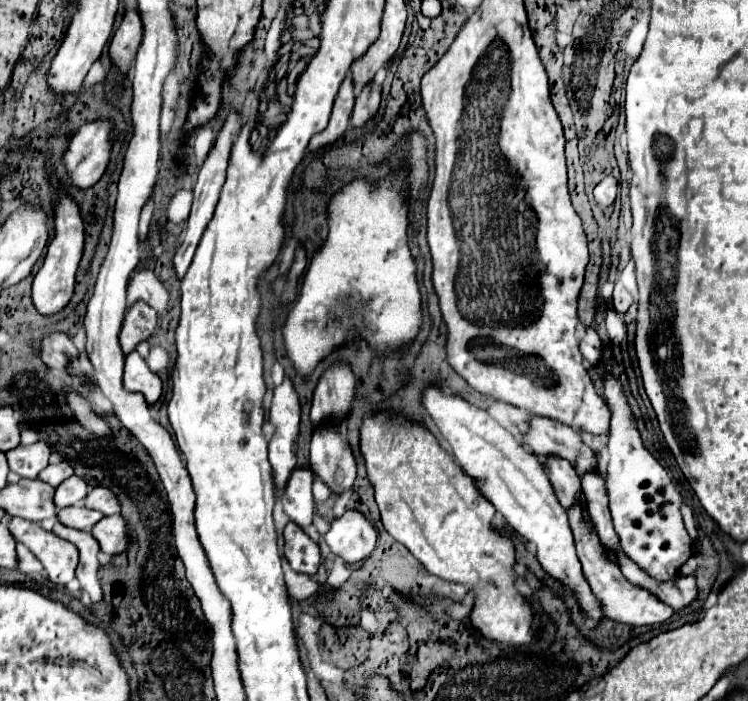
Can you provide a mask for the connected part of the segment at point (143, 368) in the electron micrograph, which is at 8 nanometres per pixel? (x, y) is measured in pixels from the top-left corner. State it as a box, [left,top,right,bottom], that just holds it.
[123,351,163,403]

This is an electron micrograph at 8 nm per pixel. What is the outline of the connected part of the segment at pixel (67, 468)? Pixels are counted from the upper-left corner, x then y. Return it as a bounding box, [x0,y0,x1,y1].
[39,461,73,487]

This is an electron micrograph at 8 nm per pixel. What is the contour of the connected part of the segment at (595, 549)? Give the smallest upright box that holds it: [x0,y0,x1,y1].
[567,499,673,625]

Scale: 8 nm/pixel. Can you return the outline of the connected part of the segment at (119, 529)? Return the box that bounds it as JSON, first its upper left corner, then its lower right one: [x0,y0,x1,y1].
[91,515,127,555]

